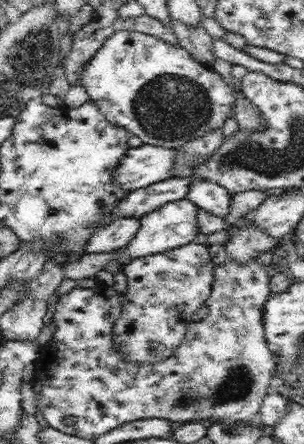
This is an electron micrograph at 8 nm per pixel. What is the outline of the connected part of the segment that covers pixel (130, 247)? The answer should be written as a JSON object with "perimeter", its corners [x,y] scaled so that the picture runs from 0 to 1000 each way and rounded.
{"perimeter":[[[612,448],[556,455],[530,471],[487,480],[457,493],[457,509],[444,527],[424,536],[405,559],[405,572],[424,583],[490,579],[500,572],[530,572],[615,547],[635,545],[645,520],[655,520],[645,495],[648,464]]]}

